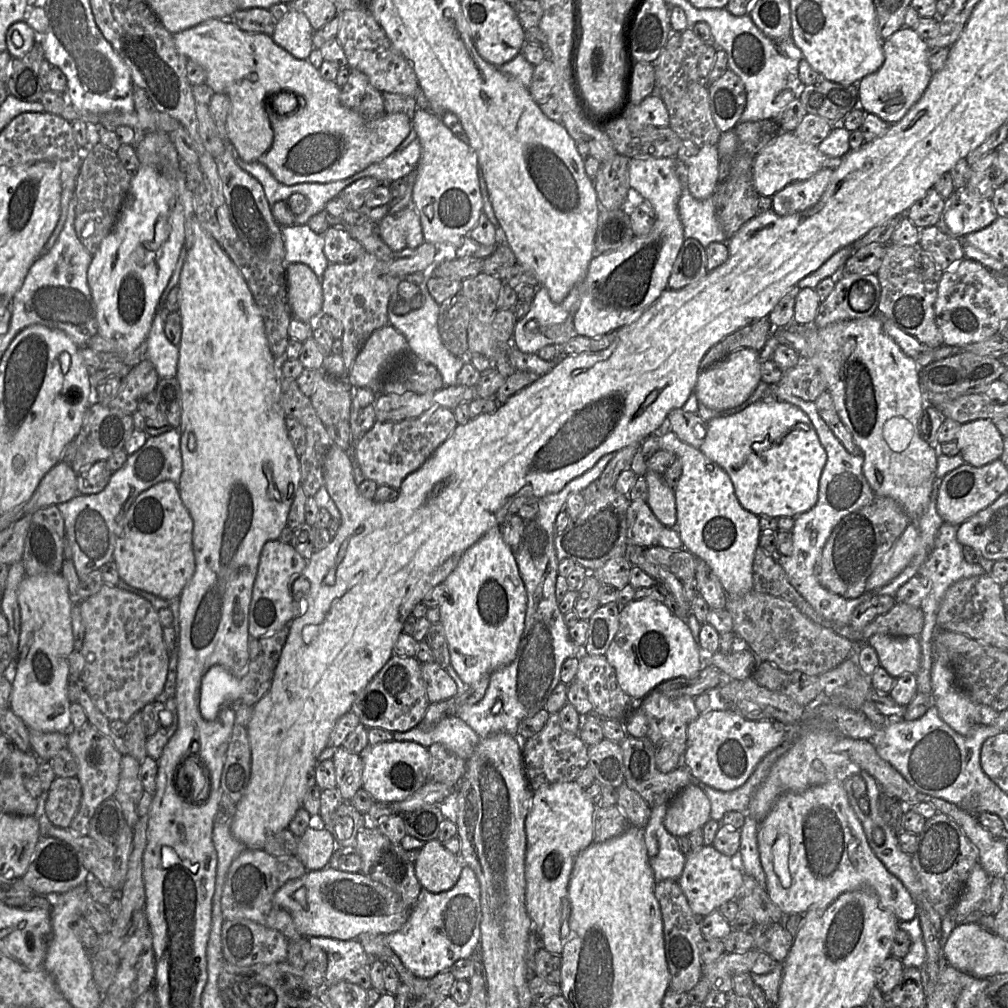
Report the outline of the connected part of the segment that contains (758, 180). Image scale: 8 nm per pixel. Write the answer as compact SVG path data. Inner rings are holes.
M781 132L755 156L753 185L760 196L773 197L787 185L809 179L823 168L836 170L841 163L842 158L825 155L817 146L802 142L794 133Z

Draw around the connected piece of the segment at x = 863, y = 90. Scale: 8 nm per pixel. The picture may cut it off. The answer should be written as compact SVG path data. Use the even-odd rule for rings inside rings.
M903 26L884 41L882 48L884 53L882 66L858 83L859 107L864 112L874 114L889 125L893 125L902 120L921 99L934 73L928 63L929 48L926 42L912 28Z

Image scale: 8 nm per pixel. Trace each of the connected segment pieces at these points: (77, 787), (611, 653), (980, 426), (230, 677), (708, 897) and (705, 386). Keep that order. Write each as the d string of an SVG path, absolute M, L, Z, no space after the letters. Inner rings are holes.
M77 776L56 777L45 804L45 812L52 825L68 828L82 799L82 786Z
M632 600L621 608L619 629L605 653L615 669L621 689L642 700L660 683L677 677L691 677L700 670L699 645L688 624L656 600Z
M989 419L961 424L955 441L965 464L974 467L985 466L1003 453L1004 437Z
M223 666L211 667L203 676L200 689L199 710L205 720L215 720L220 711L236 702L242 694L241 678Z
M711 845L695 849L685 857L685 865L677 883L696 915L706 917L714 911L719 911L723 904L734 900L743 883L739 851L731 858L720 853Z
M750 348L736 350L724 359L699 372L694 393L698 402L713 410L725 410L745 402L761 381L759 353Z

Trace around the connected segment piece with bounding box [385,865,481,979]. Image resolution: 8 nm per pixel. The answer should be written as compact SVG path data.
M467 865L457 883L449 890L420 892L418 900L401 929L385 936L385 944L400 959L403 966L419 978L430 979L450 970L460 959L471 958L480 940L480 886L476 874Z

